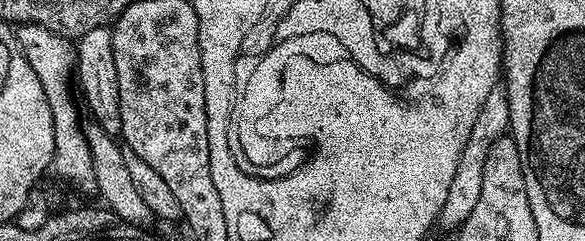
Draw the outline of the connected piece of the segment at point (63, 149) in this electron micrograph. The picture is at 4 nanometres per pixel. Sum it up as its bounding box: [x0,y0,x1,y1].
[16,25,95,190]

